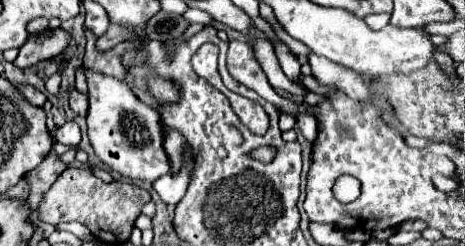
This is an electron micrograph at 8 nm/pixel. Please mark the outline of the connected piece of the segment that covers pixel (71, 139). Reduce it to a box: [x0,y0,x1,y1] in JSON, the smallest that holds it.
[56,122,80,146]

